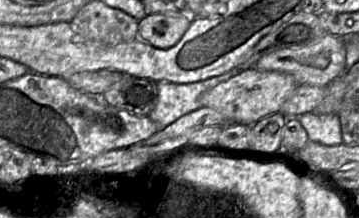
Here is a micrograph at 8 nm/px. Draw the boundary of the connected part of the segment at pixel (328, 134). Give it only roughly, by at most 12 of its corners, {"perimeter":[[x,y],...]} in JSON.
{"perimeter":[[308,112],[297,117],[309,140],[343,144],[337,114]]}

